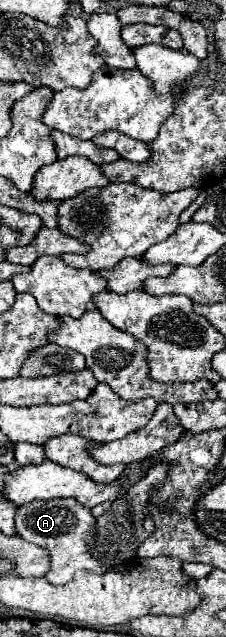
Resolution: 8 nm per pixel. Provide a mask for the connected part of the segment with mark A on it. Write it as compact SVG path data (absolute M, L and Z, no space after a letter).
M54 498L48 502L34 500L16 510L16 534L50 552L50 570L44 574L50 584L66 584L78 570L90 570L96 574L106 572L90 554L86 542L86 536L94 534L94 522L96 518L92 516L92 510L80 504L76 498Z

